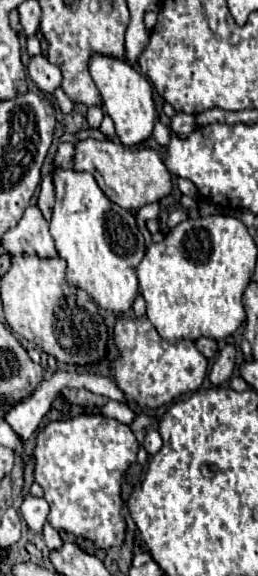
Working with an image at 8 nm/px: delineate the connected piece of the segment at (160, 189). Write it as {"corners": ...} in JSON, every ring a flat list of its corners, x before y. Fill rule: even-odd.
{"corners":[[85,139,77,143,77,153,73,165,81,165,81,169,89,167,95,169,93,177,101,191,119,207,137,213,141,207,149,203,159,203,173,191,173,179,163,163,163,157,157,149,147,145,125,147,119,141,99,141,99,139]]}

